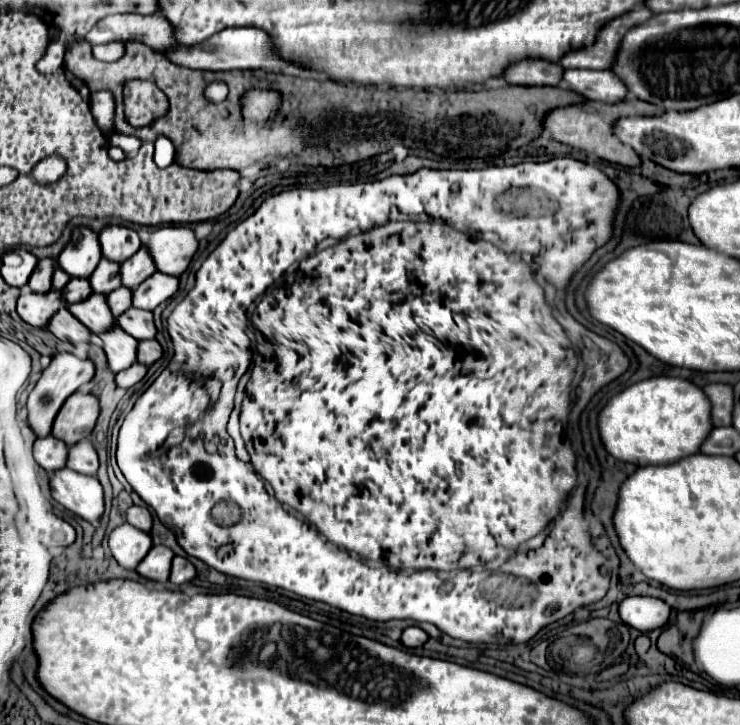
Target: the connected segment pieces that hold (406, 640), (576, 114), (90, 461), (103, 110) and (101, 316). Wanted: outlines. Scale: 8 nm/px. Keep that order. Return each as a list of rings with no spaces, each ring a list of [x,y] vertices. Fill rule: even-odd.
[[[411,626],[411,628],[403,630],[403,636],[401,636],[401,642],[403,642],[407,648],[423,646],[427,640],[429,640],[429,636],[427,636],[419,626]]]
[[[629,96],[625,102],[619,102],[619,104],[603,104],[603,102],[585,100],[577,106],[565,106],[565,108],[557,108],[549,112],[545,118],[545,130],[549,130],[555,140],[569,146],[577,146],[585,152],[593,152],[603,160],[617,162],[623,166],[641,166],[641,156],[613,134],[613,124],[615,120],[625,118],[625,116],[653,116],[653,114],[657,114],[657,108],[635,96]]]
[[[81,440],[79,444],[69,448],[69,460],[67,466],[79,474],[87,474],[87,476],[95,476],[97,468],[99,468],[99,458],[97,452],[91,444],[91,440]]]
[[[111,92],[91,93],[89,104],[99,128],[105,134],[111,134],[113,132],[111,130],[111,120],[113,120],[113,96],[111,96]]]
[[[91,294],[87,300],[71,304],[69,312],[79,318],[93,334],[105,332],[111,328],[111,324],[115,324],[115,318],[107,306],[107,296],[103,294]]]

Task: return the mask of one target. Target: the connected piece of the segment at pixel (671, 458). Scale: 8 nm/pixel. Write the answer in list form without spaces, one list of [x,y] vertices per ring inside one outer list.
[[[657,376],[625,388],[599,416],[599,432],[609,454],[637,466],[679,462],[697,454],[713,428],[711,402],[689,380]]]

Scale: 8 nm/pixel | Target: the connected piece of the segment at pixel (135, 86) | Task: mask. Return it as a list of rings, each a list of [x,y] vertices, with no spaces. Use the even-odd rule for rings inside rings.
[[[129,80],[129,84],[125,84],[125,106],[127,122],[141,128],[165,116],[169,110],[169,100],[153,82]]]

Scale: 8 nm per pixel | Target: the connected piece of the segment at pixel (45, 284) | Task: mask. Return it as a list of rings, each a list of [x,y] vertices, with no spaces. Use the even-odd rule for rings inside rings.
[[[43,258],[39,260],[35,272],[31,274],[31,280],[29,280],[29,288],[33,292],[47,292],[51,290],[51,276],[53,276],[53,270],[55,270],[55,260],[53,258]]]

